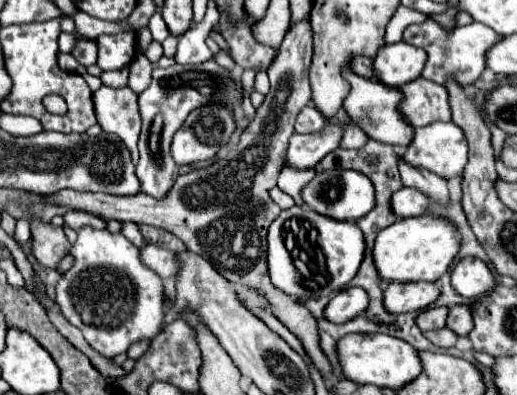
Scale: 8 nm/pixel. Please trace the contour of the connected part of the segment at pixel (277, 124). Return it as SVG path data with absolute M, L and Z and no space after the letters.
M304 19L292 25L278 49L274 63L268 69L270 93L256 109L256 117L240 135L236 147L232 147L224 159L218 159L206 169L192 169L186 175L178 175L174 187L164 199L154 199L146 193L132 197L114 197L106 193L80 193L58 191L46 197L52 203L66 205L78 211L94 213L106 221L132 221L162 227L180 237L186 247L202 255L210 265L226 277L230 283L240 283L256 291L270 307L272 313L300 339L310 363L320 371L324 379L332 377L332 365L320 347L318 323L302 301L294 301L284 291L278 291L270 283L266 267L266 235L270 223L280 215L280 207L270 199L270 189L276 185L280 169L286 161L288 139L294 133L294 121L300 109L310 101L308 69L312 61L312 31L310 21Z

